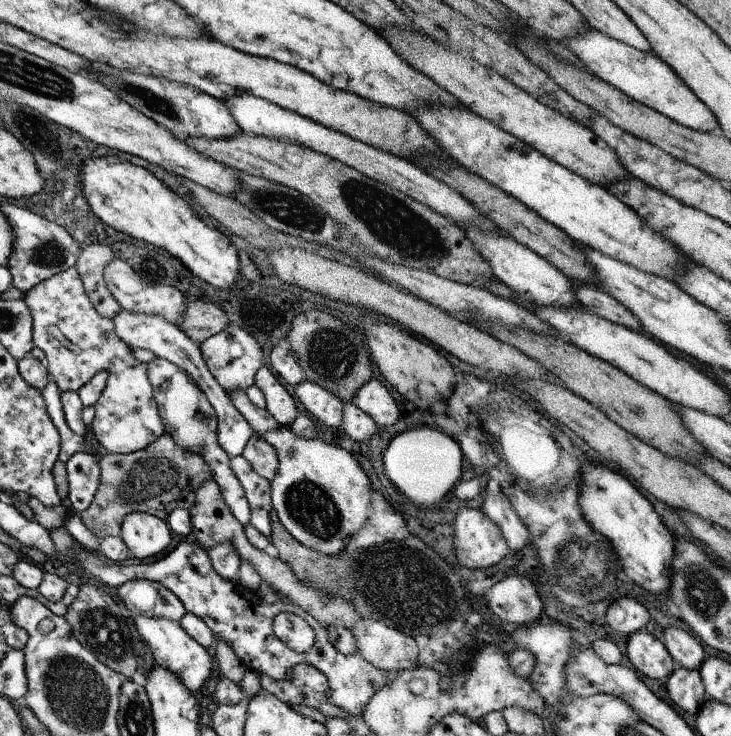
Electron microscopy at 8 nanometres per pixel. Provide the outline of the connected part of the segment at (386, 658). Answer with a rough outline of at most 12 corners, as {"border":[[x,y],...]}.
{"border":[[368,619],[351,631],[376,668],[417,666],[414,637]]}

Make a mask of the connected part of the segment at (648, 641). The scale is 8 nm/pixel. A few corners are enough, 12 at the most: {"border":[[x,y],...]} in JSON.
{"border":[[646,630],[628,637],[638,672],[667,678],[677,666],[664,643]]}

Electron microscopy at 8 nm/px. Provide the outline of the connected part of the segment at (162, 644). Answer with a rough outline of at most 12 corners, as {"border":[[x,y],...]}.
{"border":[[133,615],[155,664],[194,693],[212,660],[180,621]]}

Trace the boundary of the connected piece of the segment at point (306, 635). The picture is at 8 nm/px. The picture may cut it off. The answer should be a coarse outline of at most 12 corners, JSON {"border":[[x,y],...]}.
{"border":[[294,613],[278,615],[273,630],[297,652],[316,642],[314,629]]}

